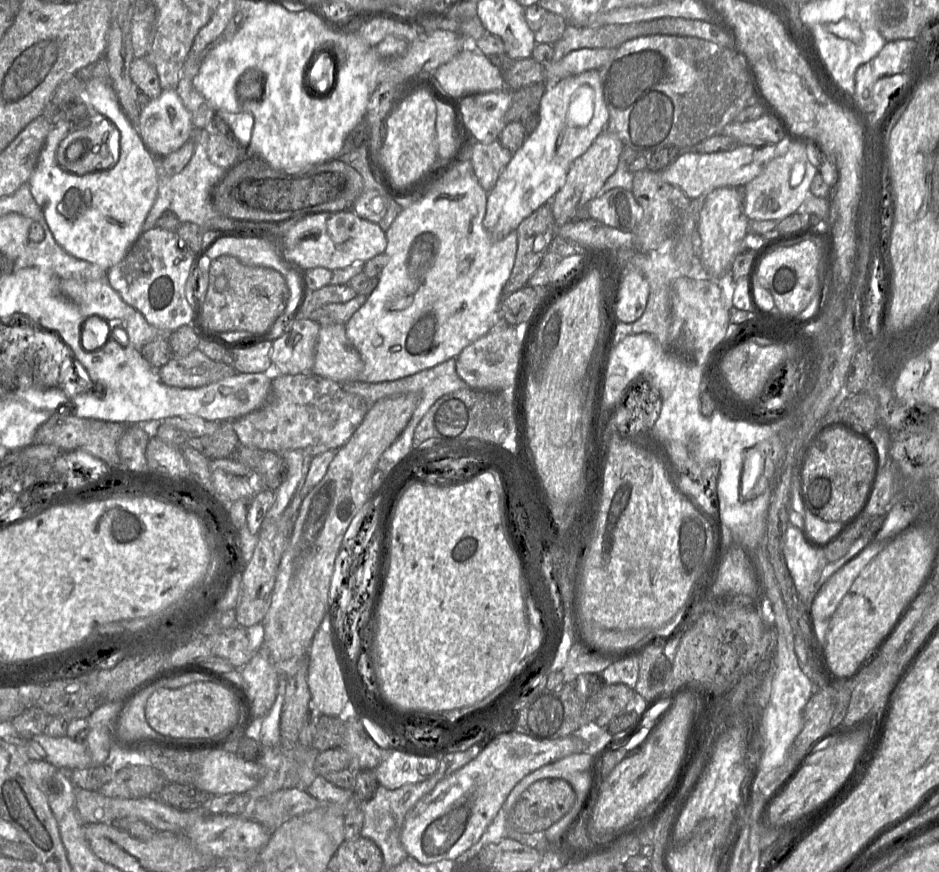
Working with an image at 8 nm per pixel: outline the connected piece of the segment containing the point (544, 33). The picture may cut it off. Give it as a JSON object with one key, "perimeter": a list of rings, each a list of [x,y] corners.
{"perimeter":[[[539,3],[525,8],[525,18],[538,44],[553,45],[569,25],[562,16],[545,10]]]}

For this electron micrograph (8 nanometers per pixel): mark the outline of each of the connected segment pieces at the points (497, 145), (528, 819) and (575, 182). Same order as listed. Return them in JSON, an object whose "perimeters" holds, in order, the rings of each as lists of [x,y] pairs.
{"perimeters":[[[[498,140],[471,144],[468,158],[473,167],[473,175],[486,192],[489,193],[494,188],[512,155]]],[[[559,778],[532,783],[519,797],[510,813],[511,826],[524,835],[541,835],[573,806],[572,786]]],[[[604,130],[587,151],[573,161],[565,183],[551,201],[553,217],[558,227],[572,221],[574,214],[599,194],[606,180],[616,171],[623,147],[623,142],[615,134]]]]}

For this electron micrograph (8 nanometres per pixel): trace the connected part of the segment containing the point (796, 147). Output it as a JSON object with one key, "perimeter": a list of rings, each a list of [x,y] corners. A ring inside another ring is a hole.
{"perimeter":[[[786,140],[787,150],[772,159],[753,180],[742,187],[744,211],[750,220],[780,221],[798,211],[810,191],[811,182],[819,172],[821,158],[810,145]]]}

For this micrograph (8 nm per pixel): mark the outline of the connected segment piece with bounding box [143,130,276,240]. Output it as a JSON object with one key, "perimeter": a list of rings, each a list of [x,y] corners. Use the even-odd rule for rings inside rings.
{"perimeter":[[[194,131],[195,152],[187,166],[179,173],[169,176],[163,168],[162,157],[156,157],[159,176],[157,198],[143,224],[143,231],[156,227],[157,219],[164,212],[174,213],[181,222],[193,222],[204,230],[218,230],[221,235],[235,237],[261,237],[272,240],[276,226],[269,221],[239,220],[218,213],[211,200],[211,194],[216,184],[226,175],[227,170],[212,163],[207,154],[209,140],[208,131]]]}

